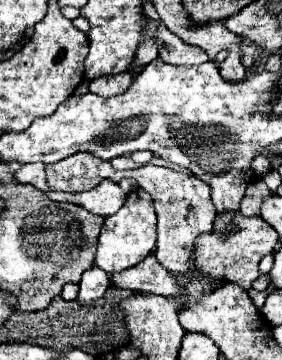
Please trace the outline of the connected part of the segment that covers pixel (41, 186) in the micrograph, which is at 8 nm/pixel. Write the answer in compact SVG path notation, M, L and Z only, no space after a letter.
M24 164L18 172L16 172L16 180L20 182L34 182L34 186L46 194L48 184L44 180L44 164Z

